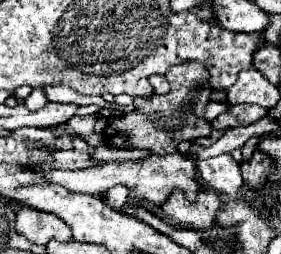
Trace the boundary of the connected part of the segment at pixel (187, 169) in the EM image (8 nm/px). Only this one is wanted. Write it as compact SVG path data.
M172 152L172 154L168 154L168 156L150 156L150 158L146 158L146 160L142 160L142 162L108 162L108 164L100 164L100 166L92 166L92 168L86 168L86 170L68 170L68 172L62 172L62 170L54 170L54 172L48 172L48 174L42 174L42 176L46 176L50 182L56 182L56 184L60 184L60 186L64 186L64 188L68 188L70 192L78 192L78 194L92 194L92 196L102 196L108 188L112 188L112 186L116 186L116 184L124 184L124 186L128 186L128 190L130 190L130 200L148 200L148 202L154 202L154 204L164 204L166 202L166 198L172 194L172 190L176 190L176 188L180 188L180 190L184 190L186 192L186 198L190 200L190 202L194 202L196 200L196 194L198 194L198 190L200 190L200 184L198 184L198 180L196 180L196 164L188 158L188 156L184 156L184 154L180 154L180 152Z

